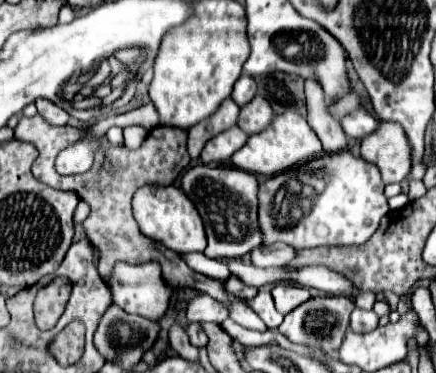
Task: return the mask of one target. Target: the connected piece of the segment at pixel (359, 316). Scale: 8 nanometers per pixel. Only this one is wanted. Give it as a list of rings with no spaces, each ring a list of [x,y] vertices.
[[[355,307],[351,313],[351,329],[357,333],[369,333],[377,327],[377,323],[379,323],[379,317],[373,311],[363,311]]]

